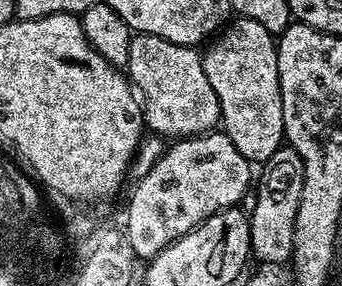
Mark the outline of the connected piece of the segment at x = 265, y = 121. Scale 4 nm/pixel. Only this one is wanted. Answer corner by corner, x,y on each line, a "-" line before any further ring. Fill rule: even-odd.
235,17
202,52
201,60
206,78
219,98
221,129
237,147
238,152
251,164
263,164
284,144
284,123
282,122
281,83
278,82
278,58
276,38
254,19

